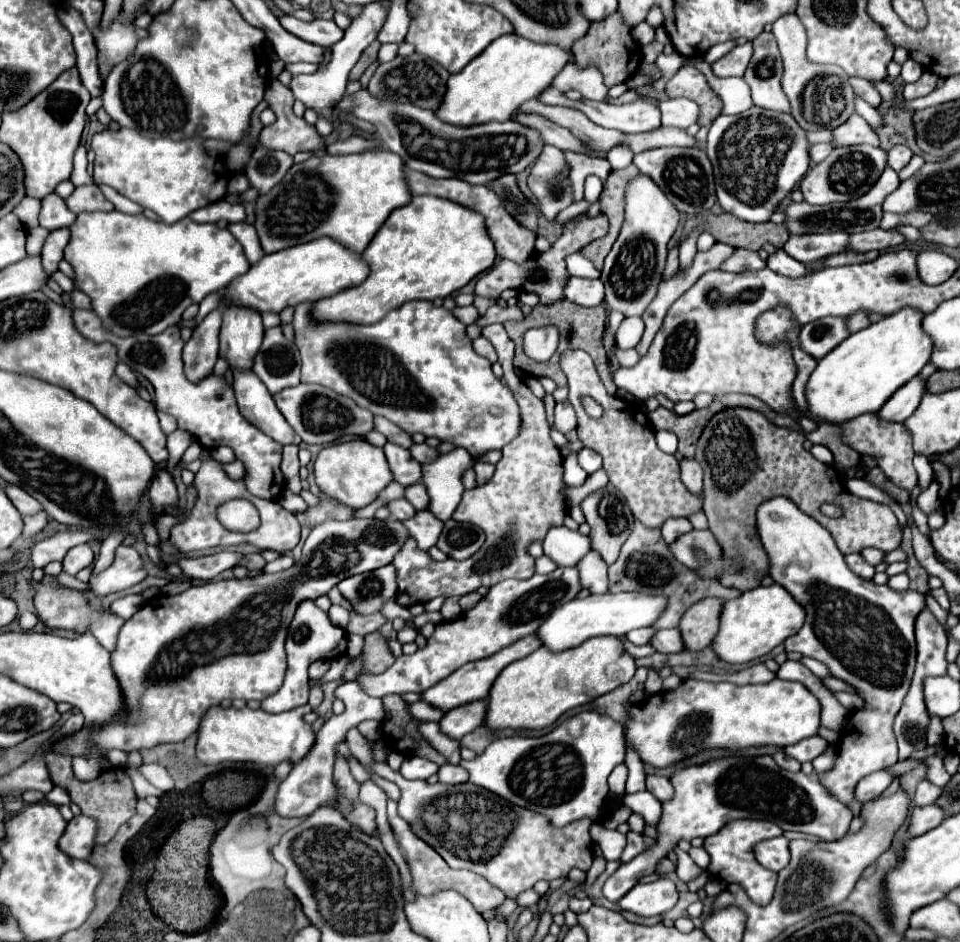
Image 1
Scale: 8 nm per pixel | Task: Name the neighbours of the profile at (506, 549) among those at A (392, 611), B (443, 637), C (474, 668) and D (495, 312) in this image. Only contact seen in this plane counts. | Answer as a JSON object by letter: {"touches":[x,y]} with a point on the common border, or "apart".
{"A":{"touches":[398,603]},"B":{"touches":[512,578]},"C":"apart","D":{"touches":[492,323]}}

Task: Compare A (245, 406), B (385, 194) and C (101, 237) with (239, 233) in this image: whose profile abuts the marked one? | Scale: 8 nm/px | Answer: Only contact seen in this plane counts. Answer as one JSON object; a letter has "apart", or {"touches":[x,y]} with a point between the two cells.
{"A":"apart","B":{"touches":[258,239]},"C":{"touches":[240,244]}}

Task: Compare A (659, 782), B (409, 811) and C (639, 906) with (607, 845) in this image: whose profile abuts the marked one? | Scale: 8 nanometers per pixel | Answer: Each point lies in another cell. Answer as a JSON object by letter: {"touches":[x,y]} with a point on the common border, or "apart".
{"A":"apart","B":{"touches":[589,833]},"C":"apart"}

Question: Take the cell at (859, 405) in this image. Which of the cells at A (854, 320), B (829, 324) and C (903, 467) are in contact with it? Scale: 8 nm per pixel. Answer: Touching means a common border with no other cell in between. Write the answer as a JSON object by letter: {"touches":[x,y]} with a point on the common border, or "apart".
{"A":{"touches":[860,329]},"B":{"touches":[834,347]},"C":{"touches":[857,416]}}

